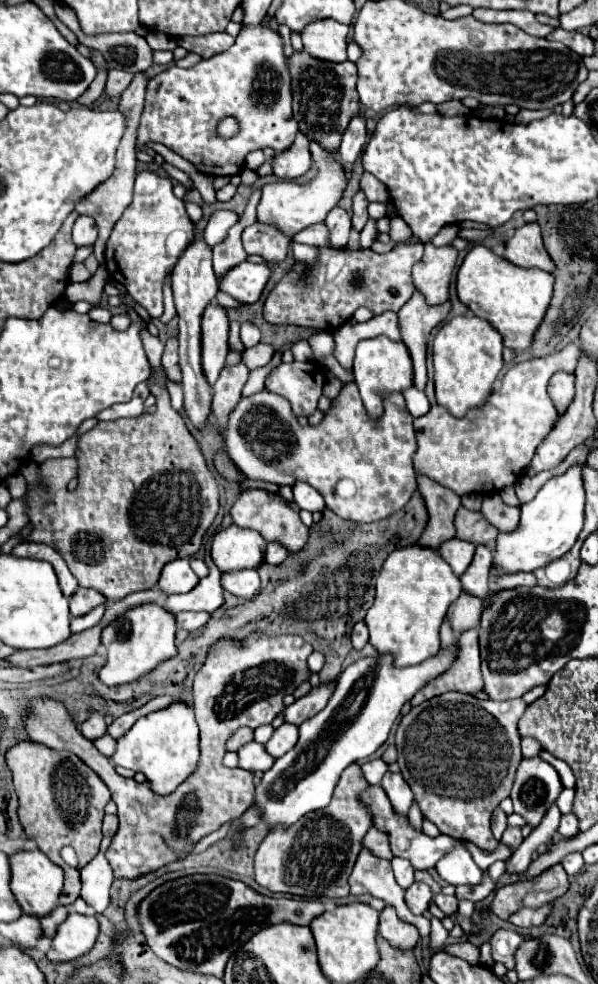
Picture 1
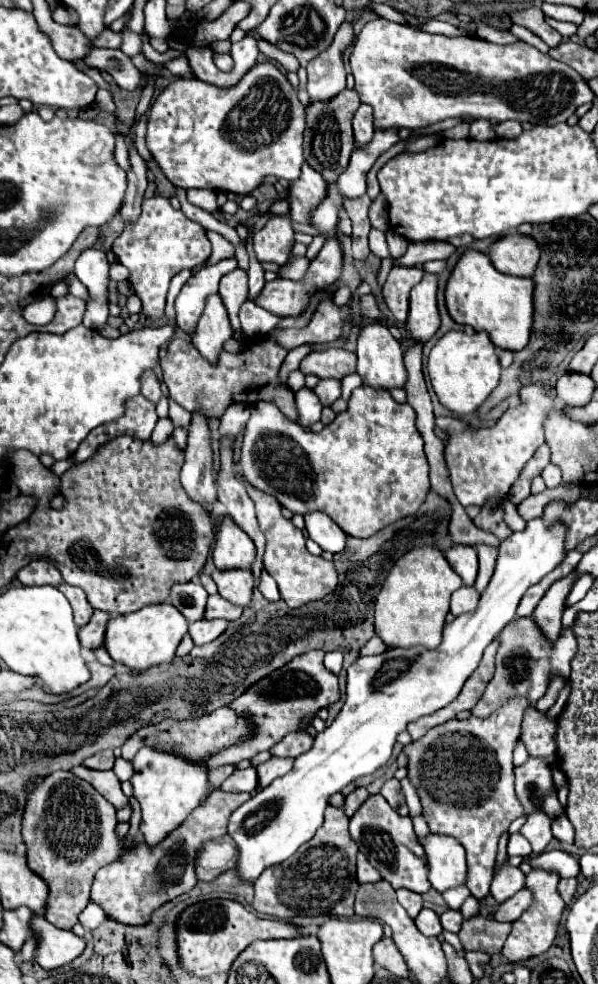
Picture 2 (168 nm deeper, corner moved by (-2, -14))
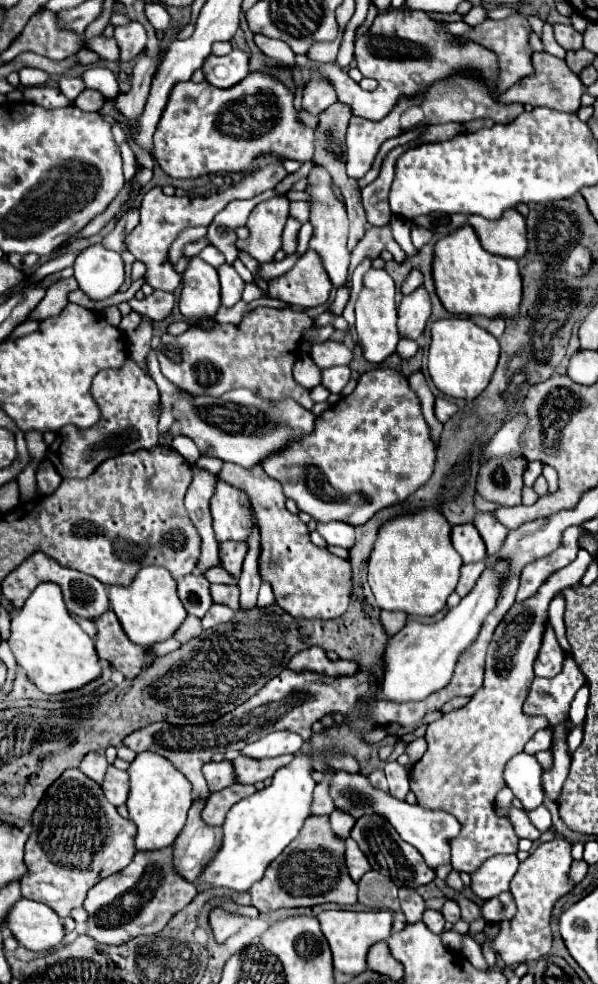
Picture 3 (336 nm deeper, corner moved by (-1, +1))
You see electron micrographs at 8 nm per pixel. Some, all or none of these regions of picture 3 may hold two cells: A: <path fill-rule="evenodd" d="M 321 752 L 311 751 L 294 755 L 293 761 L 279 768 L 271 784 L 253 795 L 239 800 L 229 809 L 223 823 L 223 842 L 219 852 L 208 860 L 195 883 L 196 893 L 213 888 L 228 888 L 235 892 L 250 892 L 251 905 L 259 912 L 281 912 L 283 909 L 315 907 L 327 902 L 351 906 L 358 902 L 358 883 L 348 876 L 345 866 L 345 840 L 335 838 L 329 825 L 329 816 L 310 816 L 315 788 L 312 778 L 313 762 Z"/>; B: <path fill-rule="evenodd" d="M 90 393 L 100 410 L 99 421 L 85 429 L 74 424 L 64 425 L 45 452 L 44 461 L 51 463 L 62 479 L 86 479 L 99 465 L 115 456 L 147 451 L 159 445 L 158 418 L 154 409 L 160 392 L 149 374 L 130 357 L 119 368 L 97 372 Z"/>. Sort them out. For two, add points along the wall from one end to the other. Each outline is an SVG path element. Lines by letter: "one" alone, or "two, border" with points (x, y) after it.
A: two, border (309, 815), (304, 820), (298, 834), (264, 870), (260, 880), (249, 890)
B: one

